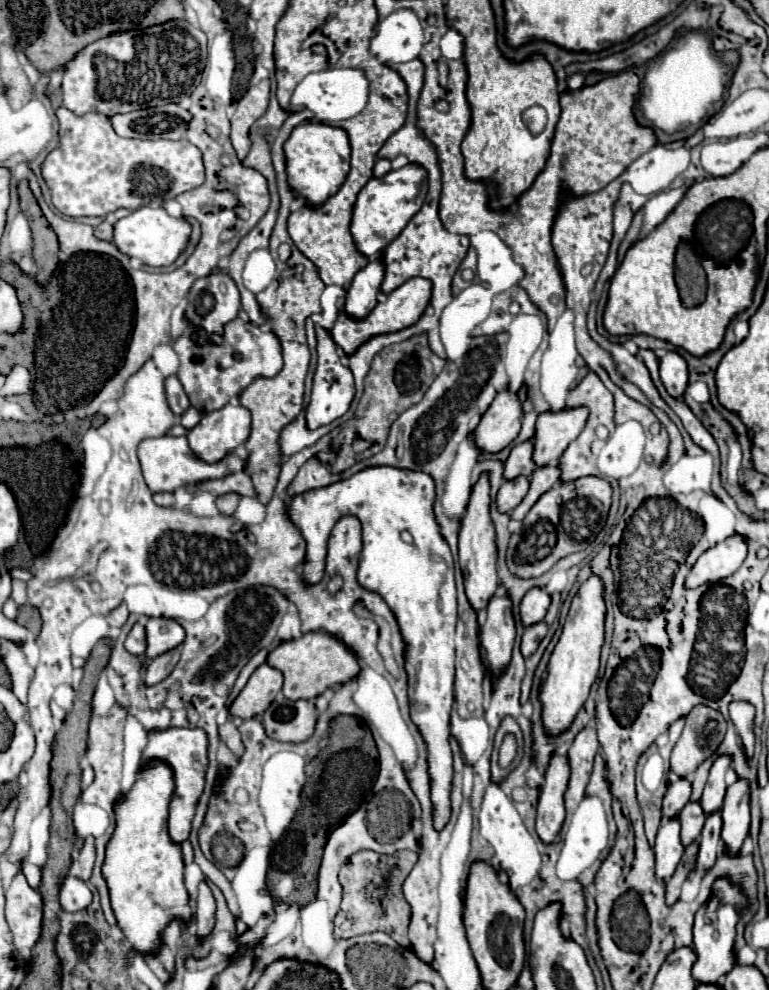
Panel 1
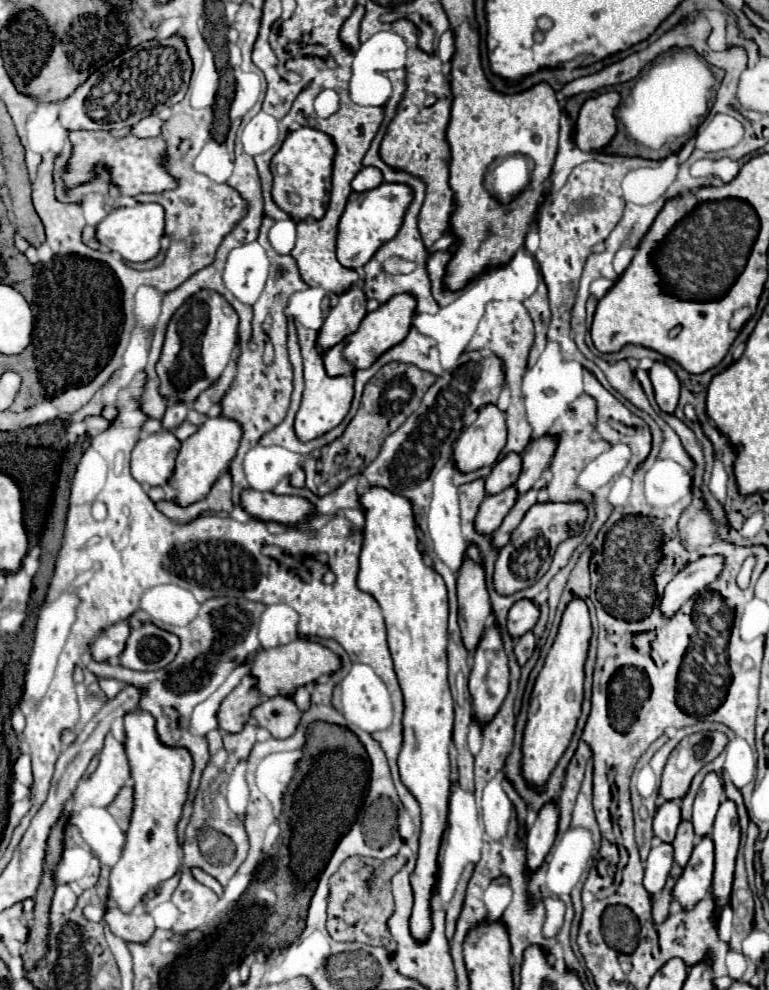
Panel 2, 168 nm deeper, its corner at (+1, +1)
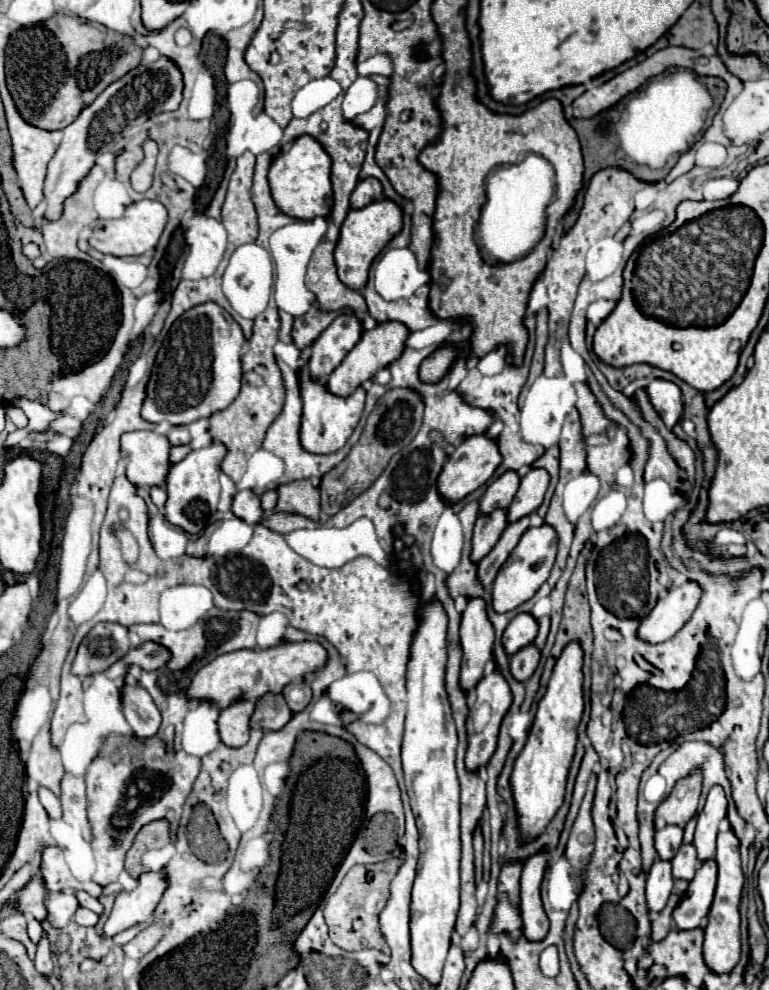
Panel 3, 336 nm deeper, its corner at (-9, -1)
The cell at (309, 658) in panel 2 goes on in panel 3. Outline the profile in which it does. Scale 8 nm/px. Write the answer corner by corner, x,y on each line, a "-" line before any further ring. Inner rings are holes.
315,641
289,642
273,646
267,650
237,650
217,656
213,662
205,664
193,678
189,688
189,698
211,700
219,708
227,708
237,700
259,700
263,694
281,694
283,688
327,664
327,650

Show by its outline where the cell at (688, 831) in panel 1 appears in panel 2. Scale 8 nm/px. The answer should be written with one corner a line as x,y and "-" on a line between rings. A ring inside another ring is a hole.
681,822
677,828
677,836
673,840
673,860
675,864
679,864
681,868
685,868
691,850
695,846
695,836
693,836
693,824
691,822

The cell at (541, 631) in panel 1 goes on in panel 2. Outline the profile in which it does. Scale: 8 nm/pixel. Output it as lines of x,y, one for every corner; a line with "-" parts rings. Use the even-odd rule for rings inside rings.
527,632
525,636
521,636
521,638
515,642
513,652
515,652
515,656
517,656
519,666
525,666
525,662
527,662
527,660
531,658
531,654
533,654
533,648
535,648
535,636
533,636
533,632

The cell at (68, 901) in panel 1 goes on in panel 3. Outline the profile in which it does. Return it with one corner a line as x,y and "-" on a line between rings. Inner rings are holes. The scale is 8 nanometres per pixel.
61,894
61,896
49,896
47,902
47,922
55,928
65,928
71,918
75,916
77,908
79,908
79,900
75,898
75,894

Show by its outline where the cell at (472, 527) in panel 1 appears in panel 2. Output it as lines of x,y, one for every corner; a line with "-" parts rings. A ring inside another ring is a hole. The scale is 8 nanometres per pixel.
463,560
457,578
457,598
459,598
459,628
463,644
473,652
483,638
485,626
491,622
489,592
485,584
485,572
477,564

